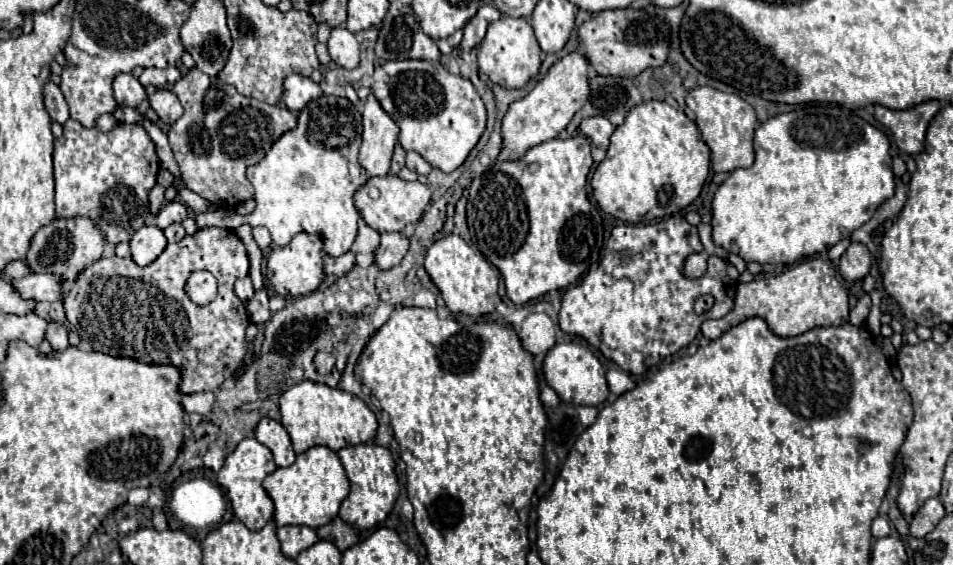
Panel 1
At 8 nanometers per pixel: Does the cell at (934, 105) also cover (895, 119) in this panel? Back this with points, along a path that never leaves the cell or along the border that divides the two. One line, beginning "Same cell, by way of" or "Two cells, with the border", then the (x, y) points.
Same cell, by way of (903, 115)

